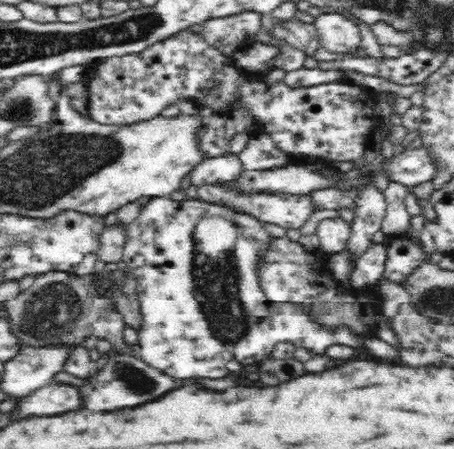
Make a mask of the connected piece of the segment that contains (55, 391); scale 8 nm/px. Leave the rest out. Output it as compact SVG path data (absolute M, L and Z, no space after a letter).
M50 384L36 390L20 404L20 418L50 416L76 410L84 404L84 394L72 384Z

